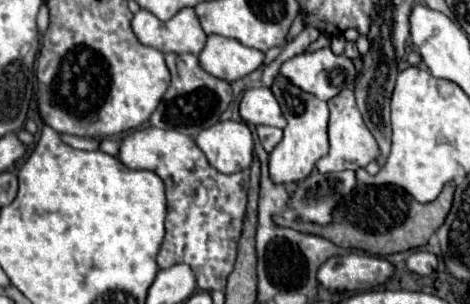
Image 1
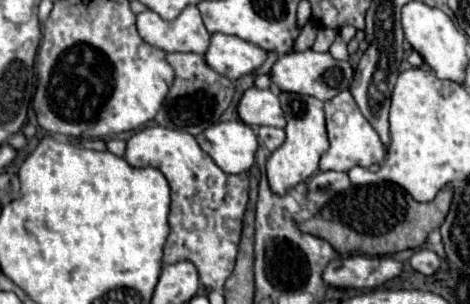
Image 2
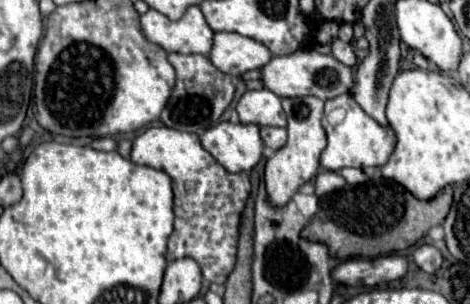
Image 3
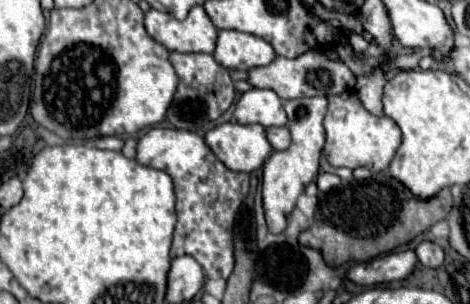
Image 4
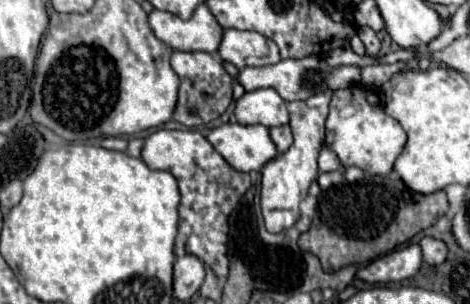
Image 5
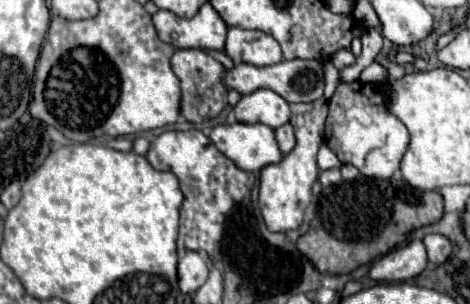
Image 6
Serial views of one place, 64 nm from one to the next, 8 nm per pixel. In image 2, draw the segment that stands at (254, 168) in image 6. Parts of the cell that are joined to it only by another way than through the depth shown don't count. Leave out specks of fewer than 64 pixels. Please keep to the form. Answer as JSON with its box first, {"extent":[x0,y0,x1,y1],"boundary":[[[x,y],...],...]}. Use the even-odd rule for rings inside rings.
{"extent":[198,122,258,174],"boundary":[[[218,122],[212,128],[206,128],[198,138],[200,148],[212,156],[212,160],[226,172],[226,174],[240,174],[248,172],[254,164],[256,150],[258,150],[258,136],[252,126],[244,122]]]}

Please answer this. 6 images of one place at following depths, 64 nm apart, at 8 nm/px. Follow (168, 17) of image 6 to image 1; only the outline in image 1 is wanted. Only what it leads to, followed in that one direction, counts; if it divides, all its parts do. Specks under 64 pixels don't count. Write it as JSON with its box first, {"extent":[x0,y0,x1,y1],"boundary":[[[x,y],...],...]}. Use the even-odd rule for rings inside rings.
{"extent":[132,8,206,54],"boundary":[[[194,8],[180,10],[168,22],[158,20],[148,10],[140,10],[138,14],[134,14],[132,28],[142,44],[152,46],[160,52],[200,54],[206,44],[206,34]]]}

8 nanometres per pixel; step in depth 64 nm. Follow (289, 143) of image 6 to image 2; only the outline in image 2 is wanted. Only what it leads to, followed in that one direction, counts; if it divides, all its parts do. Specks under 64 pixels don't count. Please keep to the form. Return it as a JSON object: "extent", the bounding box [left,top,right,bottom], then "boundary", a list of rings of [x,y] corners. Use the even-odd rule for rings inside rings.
{"extent":[258,126,286,152],"boundary":[[[260,126],[258,130],[258,136],[260,136],[260,142],[270,150],[274,152],[278,146],[282,146],[282,142],[286,140],[286,134],[282,128],[274,128],[274,126]]]}

